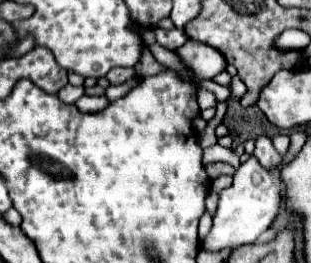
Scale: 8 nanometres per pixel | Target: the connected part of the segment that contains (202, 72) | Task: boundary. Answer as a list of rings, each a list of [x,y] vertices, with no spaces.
[[[189,39],[183,47],[177,49],[177,53],[183,57],[183,63],[201,79],[211,79],[213,75],[225,71],[223,55],[217,49],[211,49],[207,43]]]

